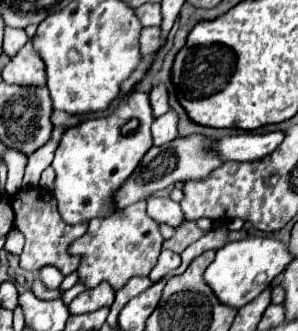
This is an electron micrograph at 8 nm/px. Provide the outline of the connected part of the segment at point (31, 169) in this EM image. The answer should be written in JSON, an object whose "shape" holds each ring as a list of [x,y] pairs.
{"shape":[[[56,126],[48,144],[44,144],[42,148],[38,148],[30,158],[28,158],[28,164],[26,164],[26,174],[24,174],[24,186],[38,186],[38,180],[40,180],[40,174],[52,164],[54,158],[54,152],[60,144],[60,138],[62,134],[66,132],[66,126]]]}

